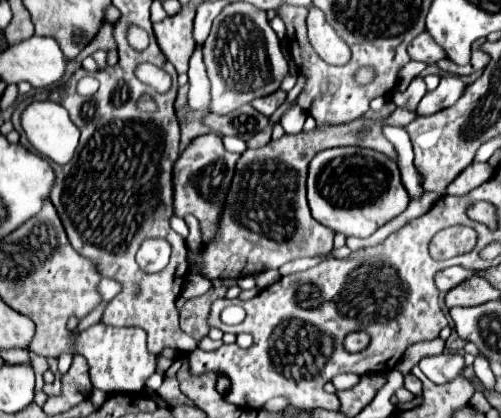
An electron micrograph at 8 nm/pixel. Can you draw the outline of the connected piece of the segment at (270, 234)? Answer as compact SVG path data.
M397 108L389 120L383 122L373 122L373 120L355 120L353 124L341 124L341 128L321 128L317 126L313 132L299 132L295 136L283 136L281 140L271 140L267 146L257 148L257 150L245 150L243 156L237 162L237 176L233 178L233 188L229 188L229 204L225 204L225 216L221 216L221 232L217 240L201 254L191 254L189 252L189 266L195 262L203 264L201 274L205 278L223 278L225 274L229 278L241 278L245 274L255 274L263 272L269 268L281 268L283 264L295 260L295 258L305 258L305 256L321 256L329 254L333 250L333 236L335 232L329 232L323 224L317 224L313 220L309 204L307 204L307 194L305 194L305 180L307 180L307 170L309 162L313 156L325 148L333 146L361 146L361 148L373 148L377 152L385 152L389 158L397 160L393 144L381 134L381 128L385 124L389 126L407 126L417 118L415 110L409 108Z

